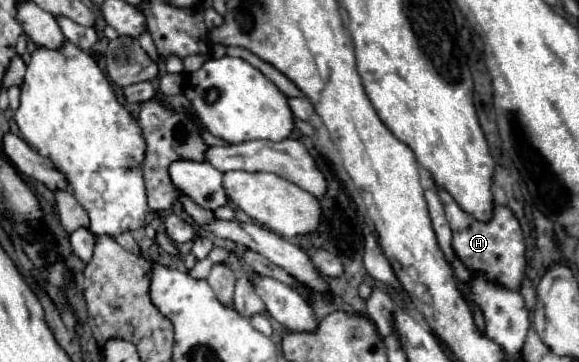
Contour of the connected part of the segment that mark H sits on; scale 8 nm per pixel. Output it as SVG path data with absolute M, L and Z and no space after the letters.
M437 186L437 194L445 206L445 216L453 233L452 247L457 258L473 274L485 274L489 282L495 282L507 290L519 290L525 280L525 240L519 220L507 206L493 206L493 216L489 222L475 220L471 214L461 210L449 192Z

